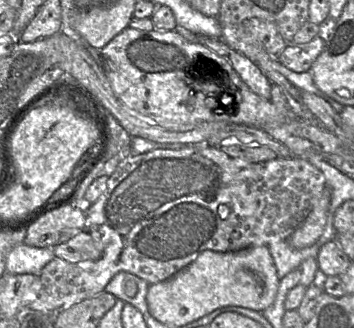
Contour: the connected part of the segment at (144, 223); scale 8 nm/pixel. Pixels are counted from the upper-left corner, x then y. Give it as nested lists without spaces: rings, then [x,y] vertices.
[[[207,142],[196,143],[199,146],[184,147],[178,150],[155,149],[140,155],[129,155],[124,159],[109,177],[106,191],[93,203],[85,213],[85,231],[93,238],[102,256],[97,260],[72,263],[55,257],[42,269],[37,280],[27,289],[23,296],[24,311],[59,312],[83,300],[97,296],[105,290],[106,285],[120,271],[132,273],[147,283],[155,284],[171,278],[191,264],[205,250],[216,252],[234,252],[254,246],[266,245],[287,239],[293,231],[305,220],[314,205],[319,200],[326,180],[324,174],[308,161],[293,158],[275,158],[261,163],[251,163],[239,158],[233,158],[220,150],[219,147],[208,146]]]

